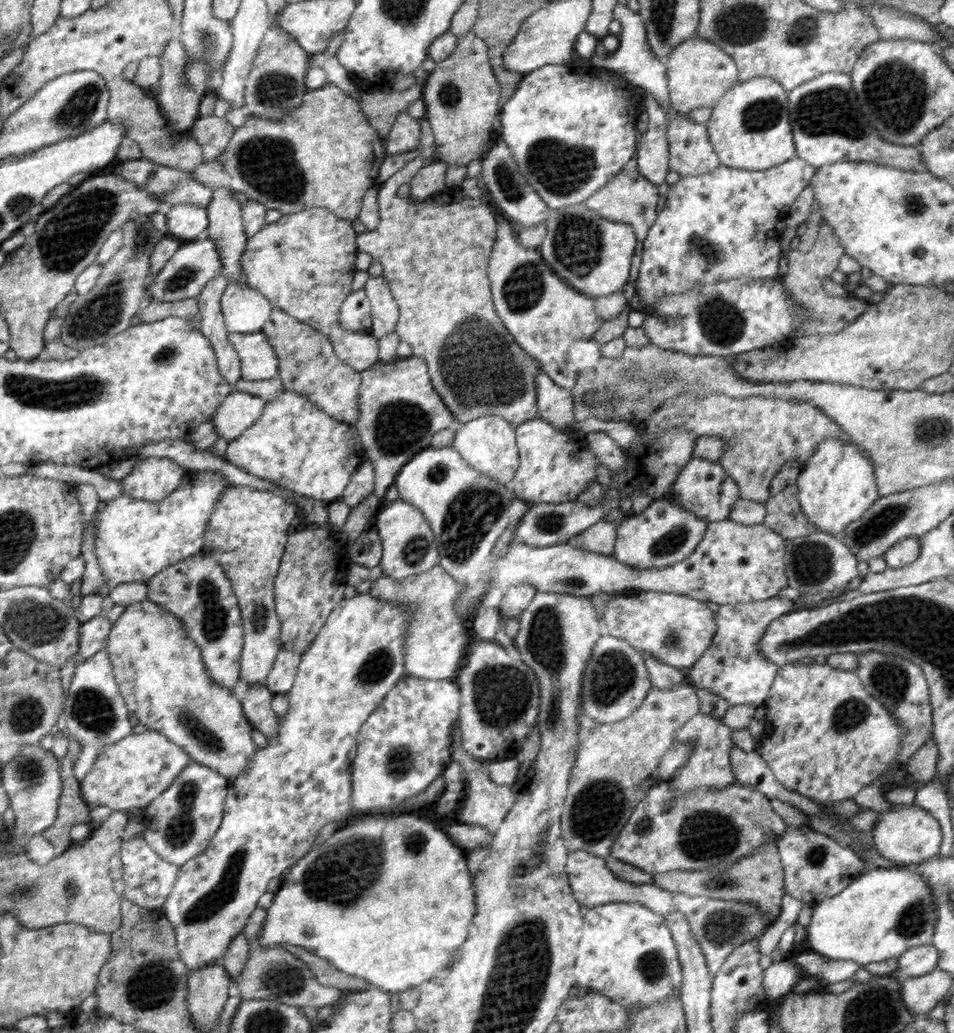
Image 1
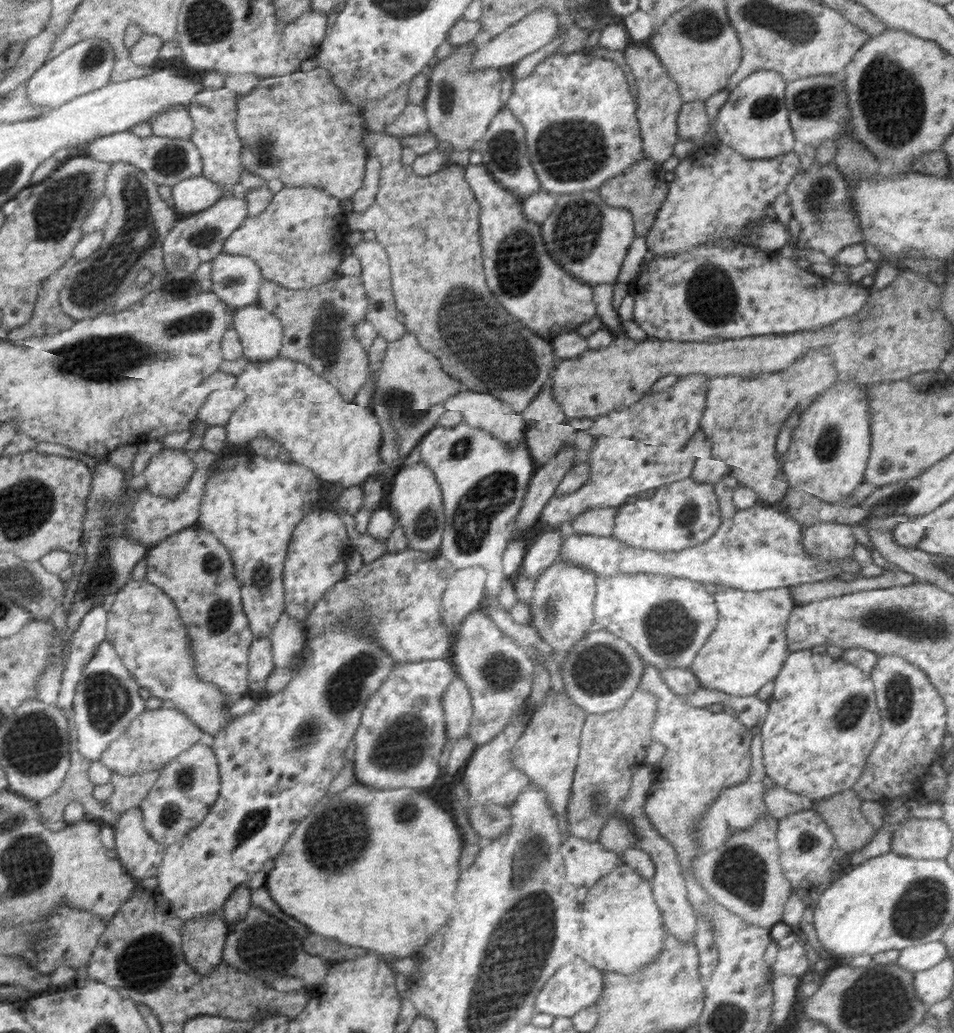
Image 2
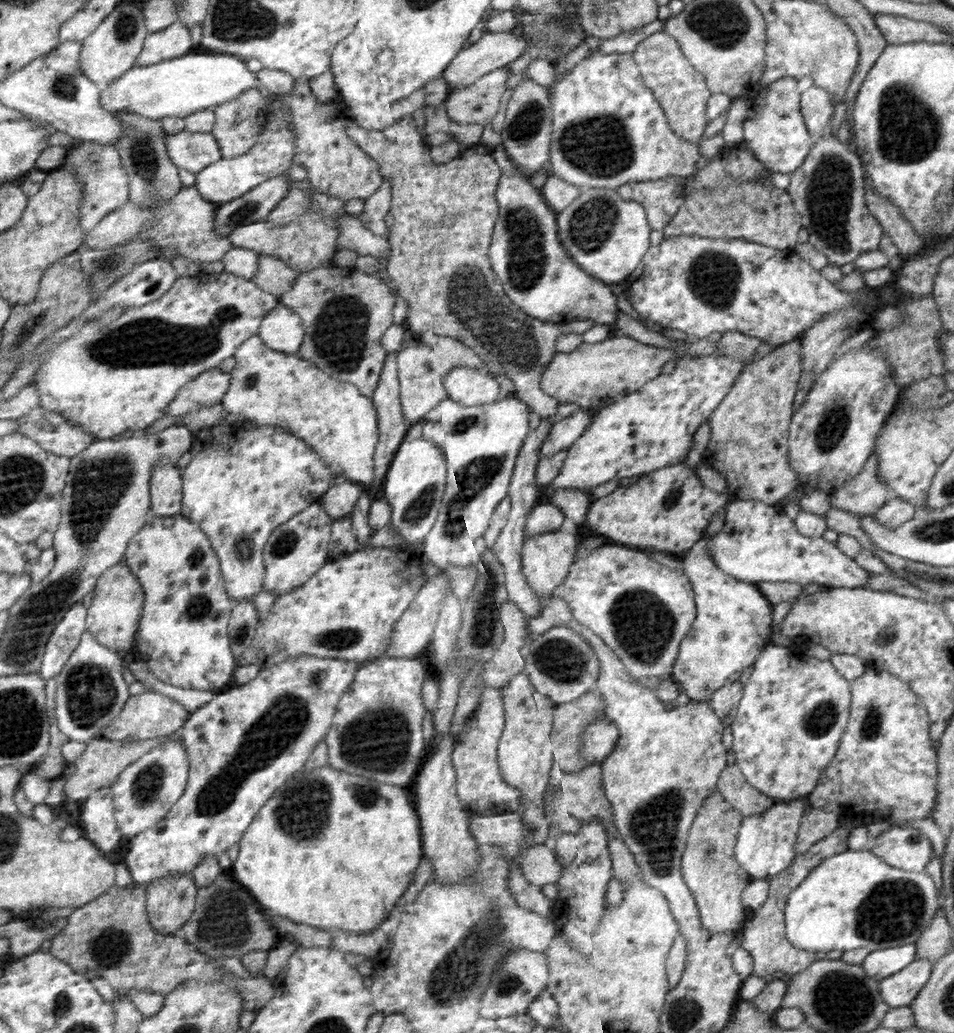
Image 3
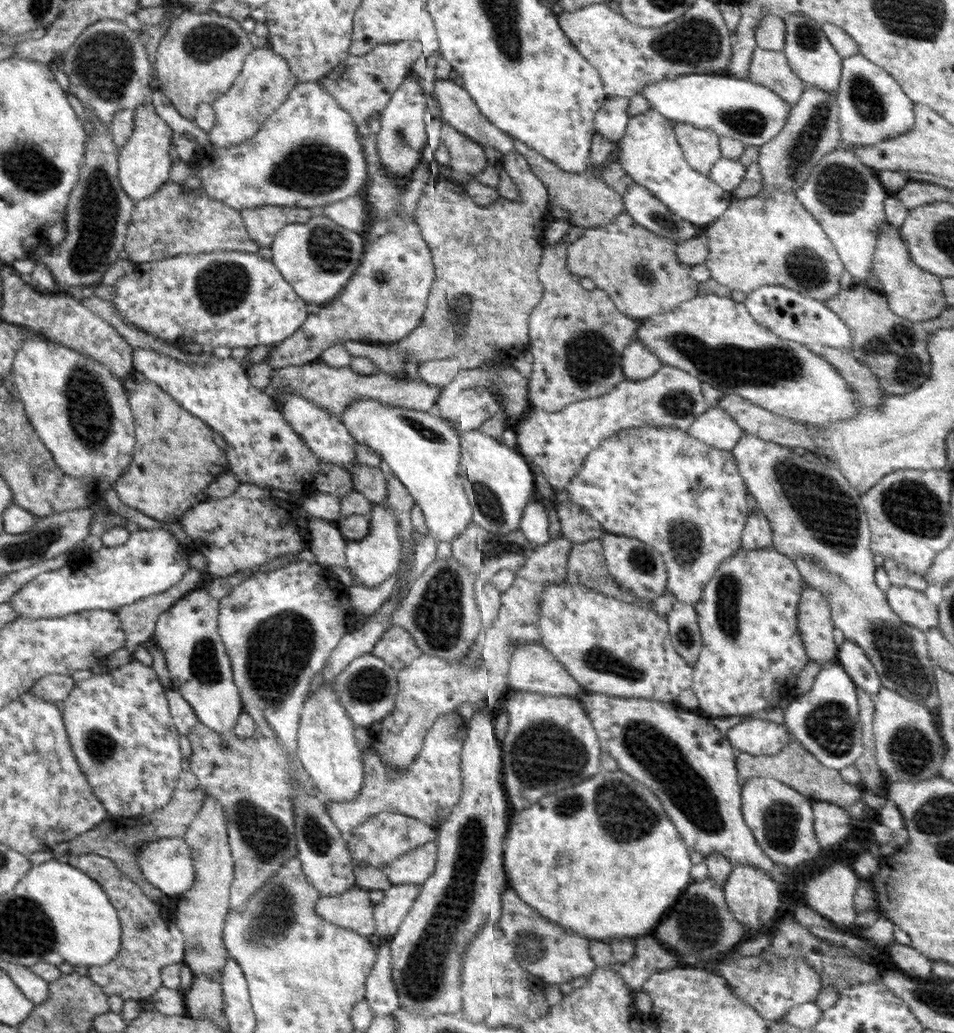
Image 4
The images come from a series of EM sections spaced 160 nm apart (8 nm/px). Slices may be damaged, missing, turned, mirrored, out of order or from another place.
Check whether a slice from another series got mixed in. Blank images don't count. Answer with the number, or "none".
none

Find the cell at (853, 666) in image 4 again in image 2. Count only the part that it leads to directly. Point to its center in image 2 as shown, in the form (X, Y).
(88, 637)

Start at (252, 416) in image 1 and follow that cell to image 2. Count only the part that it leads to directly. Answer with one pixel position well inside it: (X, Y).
(218, 409)

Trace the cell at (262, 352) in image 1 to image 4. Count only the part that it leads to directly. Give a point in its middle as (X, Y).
(637, 363)

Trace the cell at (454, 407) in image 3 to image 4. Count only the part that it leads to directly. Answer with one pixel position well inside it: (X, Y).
(422, 450)

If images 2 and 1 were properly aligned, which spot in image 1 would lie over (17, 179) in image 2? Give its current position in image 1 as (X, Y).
(23, 209)

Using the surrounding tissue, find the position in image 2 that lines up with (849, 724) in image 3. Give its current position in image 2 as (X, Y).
(880, 723)

